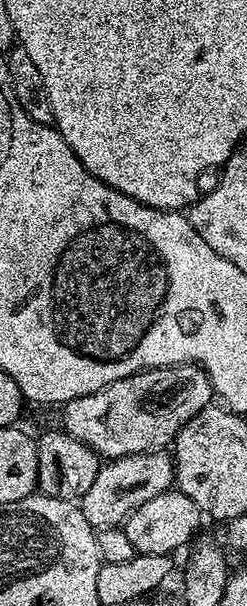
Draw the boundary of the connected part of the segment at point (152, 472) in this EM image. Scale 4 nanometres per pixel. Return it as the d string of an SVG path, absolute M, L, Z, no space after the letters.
M156 450L129 454L116 460L107 460L100 467L97 478L93 478L93 486L85 490L81 498L81 507L85 514L85 522L96 530L101 528L118 528L123 521L137 512L149 498L157 498L157 494L168 491L175 478L175 465L166 451Z

